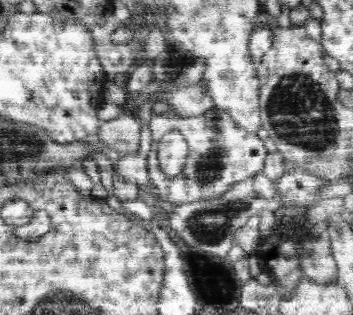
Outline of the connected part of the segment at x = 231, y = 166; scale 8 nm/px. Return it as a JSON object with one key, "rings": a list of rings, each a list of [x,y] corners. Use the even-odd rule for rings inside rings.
{"rings":[[[213,107],[203,112],[201,116],[187,117],[169,111],[160,115],[154,114],[149,124],[153,142],[148,154],[147,170],[151,172],[151,180],[155,182],[157,192],[161,196],[167,196],[171,202],[179,204],[212,202],[213,199],[225,194],[233,185],[263,170],[268,154],[264,142],[256,133],[241,128],[225,110]],[[171,130],[186,136],[190,146],[186,164],[181,174],[175,177],[169,177],[161,170],[158,159],[159,142],[163,136],[172,132]]]}

